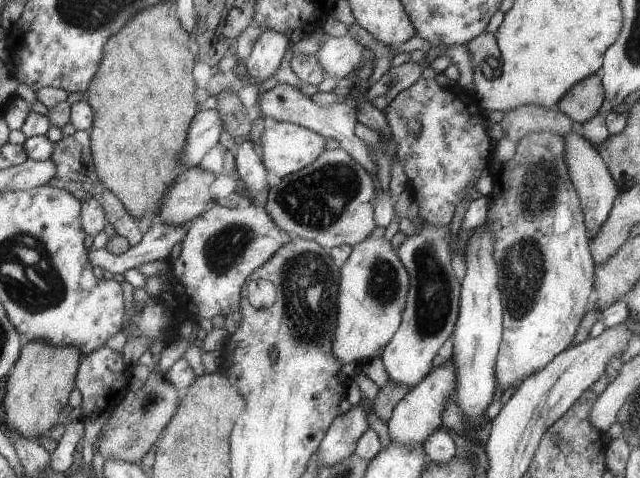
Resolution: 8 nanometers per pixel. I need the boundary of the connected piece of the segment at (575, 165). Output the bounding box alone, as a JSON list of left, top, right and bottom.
[565,132,618,236]

